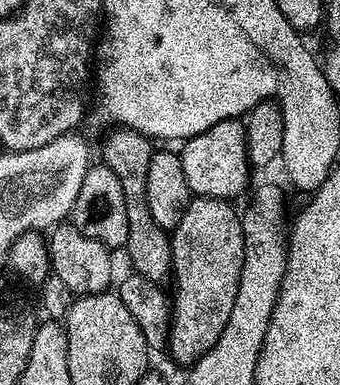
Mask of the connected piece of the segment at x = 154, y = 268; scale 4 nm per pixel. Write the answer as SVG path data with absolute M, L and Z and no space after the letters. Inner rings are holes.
M121 126L113 129L106 136L102 144L101 163L116 174L120 181L120 187L124 189L124 207L128 213L128 242L125 250L129 258L132 258L132 266L135 273L152 282L165 285L172 276L172 250L170 249L170 236L167 229L155 222L152 218L152 210L148 210L148 166L152 162L156 151L156 144L151 137L140 134L131 128Z

